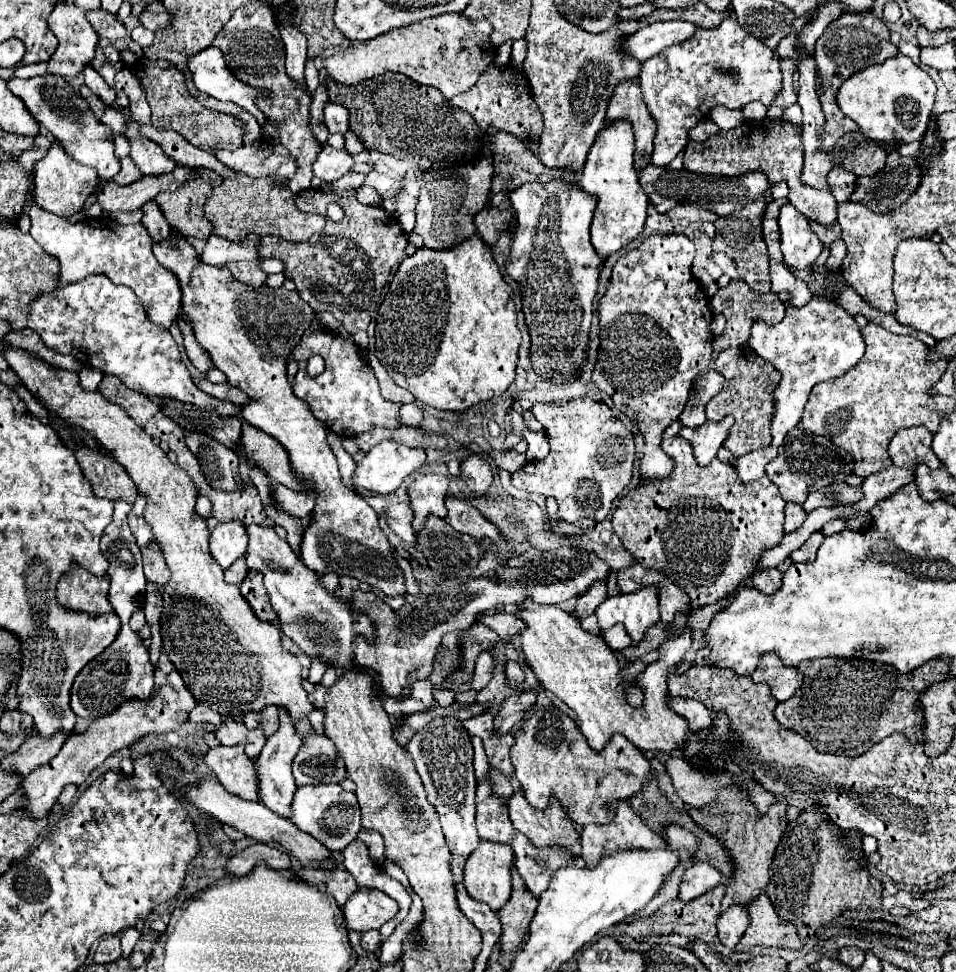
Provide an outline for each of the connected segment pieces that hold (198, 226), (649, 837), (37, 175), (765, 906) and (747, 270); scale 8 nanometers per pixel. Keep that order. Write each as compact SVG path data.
M196 168L196 178L188 180L174 192L160 192L156 196L170 220L172 228L178 228L186 238L210 238L212 224L204 214L204 206L214 190L222 184L220 176L208 168Z
M618 800L618 808L614 814L614 820L610 820L608 824L584 824L582 832L580 832L580 846L582 846L582 858L586 862L586 866L594 868L594 864L598 862L598 858L602 856L602 852L616 852L616 850L626 850L626 848L664 848L664 840L650 830L630 808L630 804L626 800Z
M58 140L50 144L48 154L34 166L34 202L36 206L58 216L72 216L80 212L86 198L96 190L96 186L98 174L94 172L94 168L78 164Z
M764 892L750 900L748 912L750 926L736 946L738 952L746 952L752 946L782 946L792 950L802 948L802 942L794 942L794 922L782 920Z
M764 198L756 200L752 206L742 208L740 212L734 212L734 218L722 218L716 220L716 238L714 238L714 252L724 252L730 258L736 260L736 270L740 278L758 294L770 292L770 276L768 276L768 256L766 256L766 244L762 240L762 212L766 204Z

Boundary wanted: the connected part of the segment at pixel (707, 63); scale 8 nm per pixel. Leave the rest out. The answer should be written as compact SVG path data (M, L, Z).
M718 28L696 32L686 44L668 48L666 52L660 52L658 56L642 62L640 72L640 88L644 102L648 106L650 116L658 124L658 132L654 138L654 164L656 166L668 166L674 156L678 156L686 144L690 130L704 120L714 106L726 106L730 110L742 110L752 100L762 100L766 106L770 104L772 96L776 96L780 86L780 64L776 58L772 58L770 52L754 52L754 46L750 48L726 48L726 44L718 44Z

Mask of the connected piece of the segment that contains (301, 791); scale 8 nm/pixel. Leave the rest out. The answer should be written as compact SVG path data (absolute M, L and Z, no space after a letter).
M320 784L320 786L300 786L290 804L290 820L304 832L312 834L322 842L332 854L344 850L360 832L360 806L352 792L342 790L338 784Z

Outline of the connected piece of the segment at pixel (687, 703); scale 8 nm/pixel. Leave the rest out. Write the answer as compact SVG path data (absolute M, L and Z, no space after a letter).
M668 696L668 706L686 718L688 726L694 728L694 730L700 730L700 728L710 728L712 724L712 718L710 718L710 710L700 704L698 700L692 700L692 698L682 698L682 696Z

